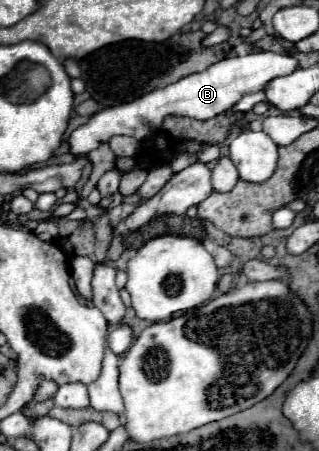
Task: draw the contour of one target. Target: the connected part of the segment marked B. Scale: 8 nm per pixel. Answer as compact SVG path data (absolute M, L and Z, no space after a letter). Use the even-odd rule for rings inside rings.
M249 53L243 57L225 57L219 63L207 67L201 73L193 73L189 77L179 79L177 83L171 83L163 89L149 91L129 103L121 103L115 107L105 107L99 113L91 115L89 121L81 127L77 127L69 135L69 153L79 157L87 155L89 151L97 149L103 143L109 143L115 135L131 135L137 141L147 141L153 135L161 131L165 117L191 117L191 119L211 119L219 113L225 113L229 107L233 107L243 95L261 91L271 79L289 75L297 69L297 59L287 53Z

